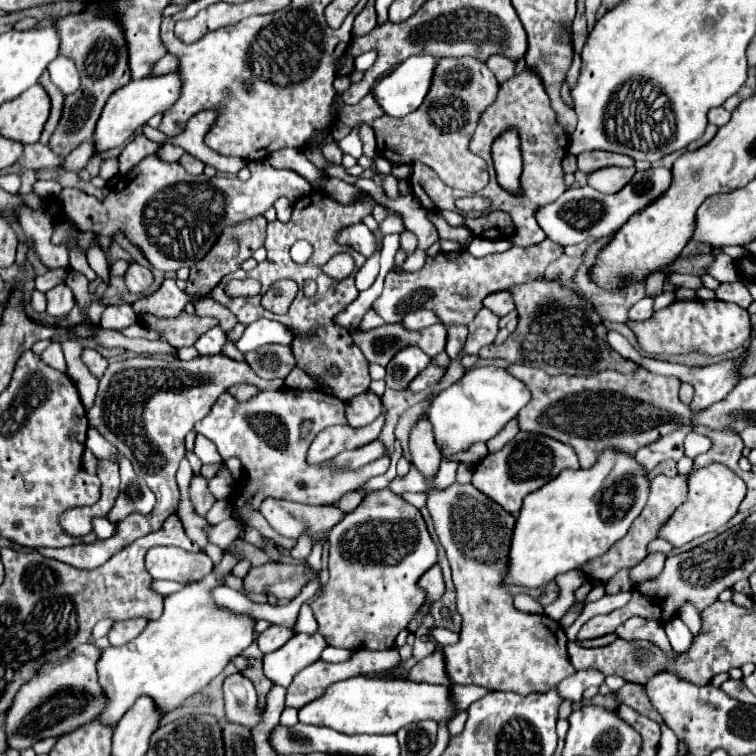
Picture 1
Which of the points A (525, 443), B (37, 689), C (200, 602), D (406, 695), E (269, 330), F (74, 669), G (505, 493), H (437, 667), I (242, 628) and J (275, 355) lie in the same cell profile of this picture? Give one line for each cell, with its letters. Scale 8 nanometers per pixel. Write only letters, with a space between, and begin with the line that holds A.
A G
B F
C I
D
E
H
J

